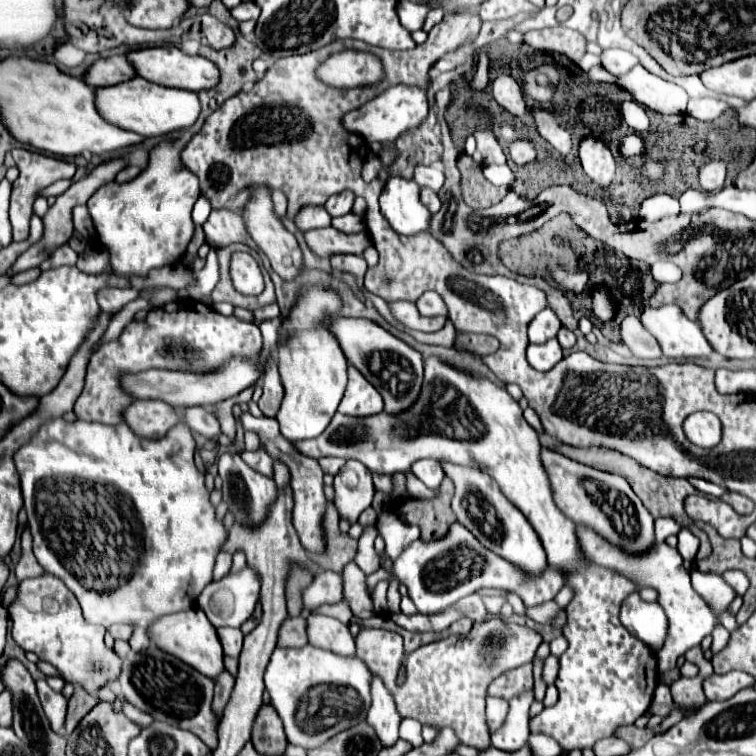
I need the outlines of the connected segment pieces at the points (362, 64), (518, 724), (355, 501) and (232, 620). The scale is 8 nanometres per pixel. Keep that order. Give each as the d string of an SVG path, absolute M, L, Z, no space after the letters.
M343 50L319 64L315 74L331 88L351 90L359 86L375 86L375 82L383 80L383 62L371 52Z
M534 690L517 696L509 704L509 716L505 724L491 736L491 746L505 750L505 752L515 752L527 744L529 738L529 706L535 700Z
M347 460L333 482L335 508L339 518L355 524L359 514L371 506L374 485L371 472L357 460Z
M245 568L239 574L227 574L215 584L207 584L199 594L197 604L203 608L215 628L239 628L255 610L261 588L261 576L255 568Z

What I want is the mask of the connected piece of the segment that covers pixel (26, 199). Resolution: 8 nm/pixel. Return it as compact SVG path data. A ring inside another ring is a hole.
M13 148L11 150L15 164L19 168L19 178L13 182L13 190L11 190L11 206L9 206L9 220L13 226L13 240L21 242L29 236L29 220L33 214L33 202L39 196L39 192L43 188L47 188L49 184L61 180L61 178L69 178L75 174L75 162L67 162L61 158L53 158L53 156L45 156L39 152L31 152L25 148Z

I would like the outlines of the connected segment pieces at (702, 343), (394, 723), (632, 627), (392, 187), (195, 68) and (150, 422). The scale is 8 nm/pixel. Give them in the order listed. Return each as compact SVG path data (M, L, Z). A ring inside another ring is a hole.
M645 304L639 318L669 358L709 358L713 352L699 324L689 320L677 304L663 304L659 308Z
M379 678L373 680L371 694L373 694L373 704L369 708L367 722L369 722L369 726L373 726L377 738L381 740L381 744L385 748L393 746L399 739L399 726L402 720L395 710L393 696Z
M637 592L629 594L621 606L621 624L654 652L660 650L667 635L667 618L657 602L645 602ZM631 602L633 608L631 608Z
M389 176L379 196L381 214L391 222L399 234L417 234L429 230L429 210L419 200L419 186L415 180Z
M159 46L159 48L143 48L127 52L131 58L131 66L135 66L137 76L151 80L155 84L163 84L169 88L185 88L191 92L207 90L219 82L219 70L207 58L201 56L187 56L175 46Z
M135 400L123 410L123 422L141 438L161 438L179 420L179 412L161 400Z

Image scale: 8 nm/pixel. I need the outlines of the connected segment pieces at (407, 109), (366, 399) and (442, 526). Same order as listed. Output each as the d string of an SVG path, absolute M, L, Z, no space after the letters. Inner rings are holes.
M391 86L391 90L365 102L363 108L347 112L343 116L343 126L353 134L363 136L367 142L395 142L401 132L417 128L427 116L427 110L425 90L419 90L419 86Z
M349 366L349 384L339 404L339 412L355 418L383 412L381 394L363 378L363 374L359 374L359 370L355 370L355 366Z
M449 478L443 480L435 498L417 500L409 498L397 504L397 514L405 524L417 524L421 528L423 540L437 540L443 538L449 526L457 520L451 512L451 498L453 498L453 482Z

